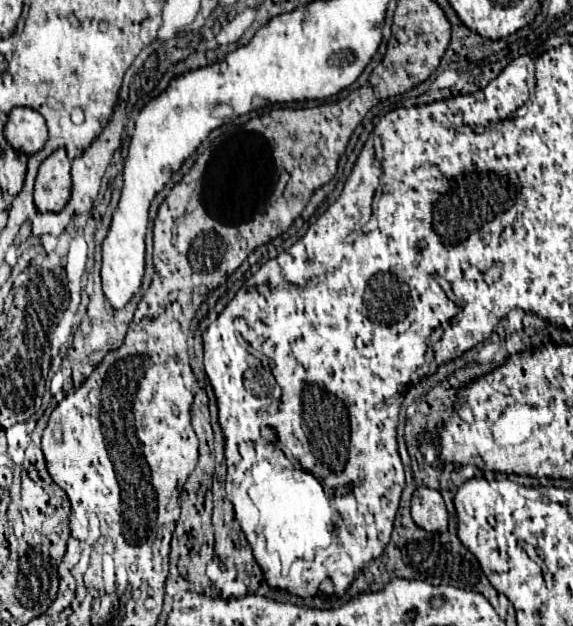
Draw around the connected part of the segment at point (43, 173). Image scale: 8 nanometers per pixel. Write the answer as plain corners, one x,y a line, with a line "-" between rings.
58,148
40,164
34,184
34,204
40,212
60,212
68,204
70,194
70,158
64,148

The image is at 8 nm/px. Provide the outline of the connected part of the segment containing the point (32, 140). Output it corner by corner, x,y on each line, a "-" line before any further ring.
16,106
8,116
4,136
14,150
20,150
30,156
38,152
48,140
46,120
40,112
32,108

